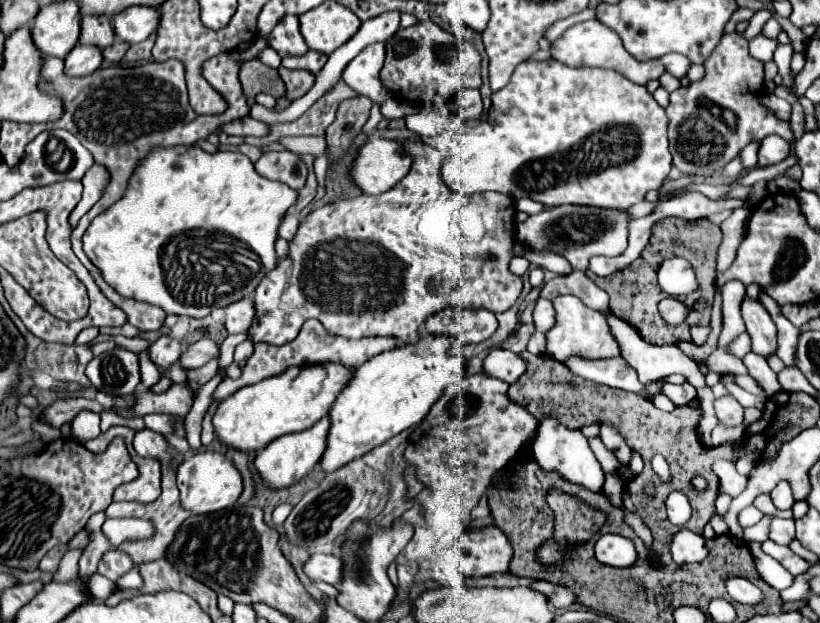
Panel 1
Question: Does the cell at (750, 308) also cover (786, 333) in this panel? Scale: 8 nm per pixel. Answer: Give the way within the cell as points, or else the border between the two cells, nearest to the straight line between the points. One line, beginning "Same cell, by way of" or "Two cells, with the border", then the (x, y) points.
Two cells, with the border (758, 299), (761, 305), (769, 312), (773, 323), (776, 325), (778, 345), (776, 353)

